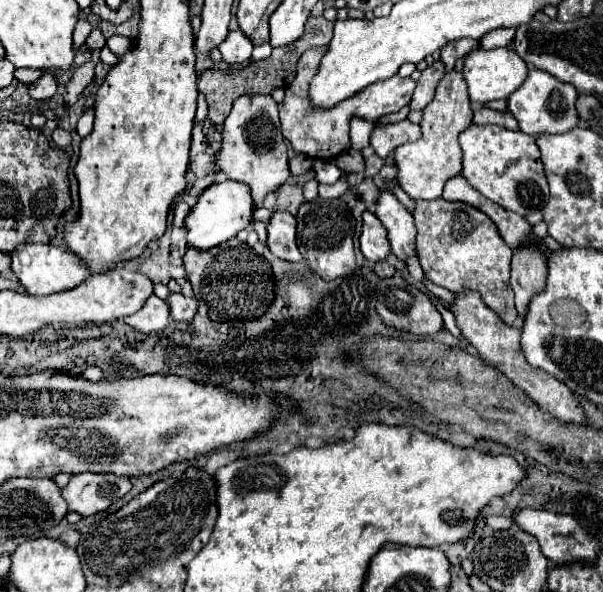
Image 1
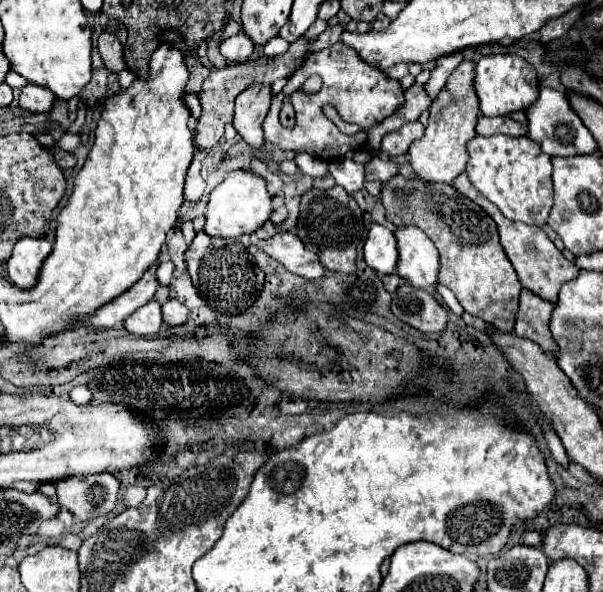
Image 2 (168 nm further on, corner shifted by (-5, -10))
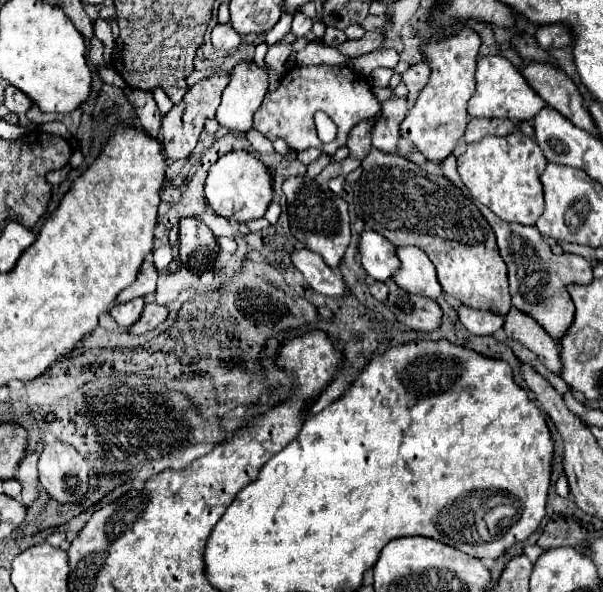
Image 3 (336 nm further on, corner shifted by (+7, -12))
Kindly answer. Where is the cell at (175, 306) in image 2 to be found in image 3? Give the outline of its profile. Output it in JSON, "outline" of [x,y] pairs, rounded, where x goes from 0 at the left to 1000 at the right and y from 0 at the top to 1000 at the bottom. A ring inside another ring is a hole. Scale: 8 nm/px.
{"outline":[[[245,512],[235,525],[235,539],[229,539],[229,546],[222,546],[222,552],[216,552],[216,563],[222,563],[222,566],[245,563],[245,559],[259,556],[275,535],[279,535],[275,519],[269,519],[262,512]]]}

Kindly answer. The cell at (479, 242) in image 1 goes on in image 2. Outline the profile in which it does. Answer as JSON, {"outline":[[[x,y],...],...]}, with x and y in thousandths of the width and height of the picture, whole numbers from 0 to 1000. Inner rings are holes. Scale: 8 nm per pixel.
{"outline":[[[653,296],[637,309],[630,340],[640,350],[640,367],[653,380],[683,377],[716,404],[730,427],[726,475],[756,498],[769,525],[829,559],[852,559],[866,481],[826,407],[823,377],[789,343],[766,333],[750,313],[703,309],[693,299],[673,302],[667,296]]]}

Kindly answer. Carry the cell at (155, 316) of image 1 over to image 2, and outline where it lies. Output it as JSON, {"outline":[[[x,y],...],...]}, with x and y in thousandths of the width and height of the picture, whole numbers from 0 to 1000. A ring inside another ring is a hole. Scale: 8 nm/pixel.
{"outline":[[[262,508],[242,512],[209,539],[209,559],[229,569],[262,569],[269,563],[272,539]]]}

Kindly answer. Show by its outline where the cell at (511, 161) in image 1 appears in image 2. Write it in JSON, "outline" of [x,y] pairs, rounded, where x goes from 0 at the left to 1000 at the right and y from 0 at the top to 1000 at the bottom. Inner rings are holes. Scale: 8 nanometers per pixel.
{"outline":[[[789,228],[776,242],[776,282],[773,292],[786,316],[816,340],[836,367],[846,373],[866,373],[872,380],[902,380],[919,343],[915,323],[915,275],[896,245],[876,231],[842,231]]]}

